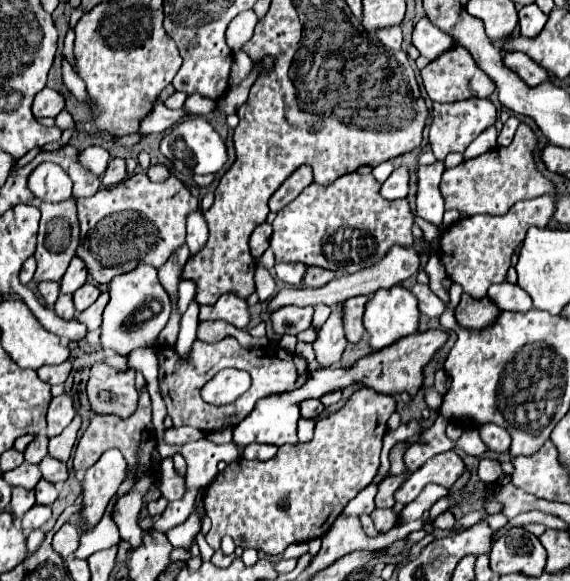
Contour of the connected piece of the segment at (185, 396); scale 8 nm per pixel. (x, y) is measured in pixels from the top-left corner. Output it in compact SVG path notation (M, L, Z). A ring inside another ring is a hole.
M226 337L214 345L204 343L204 341L196 341L192 355L190 355L190 361L176 361L176 369L166 381L166 389L164 389L164 379L160 381L160 391L162 391L164 401L168 405L168 417L172 419L174 427L190 425L190 427L198 427L198 429L204 429L206 433L210 433L210 431L216 431L216 429L228 425L228 423L232 423L232 425L240 423L254 409L258 399L268 397L268 395L294 391L294 389L302 387L306 383L306 379L308 379L308 365L302 357L288 353L280 347L244 349L244 347L240 347L240 343L234 337ZM226 367L248 371L252 377L252 387L246 391L246 395L238 397L230 405L220 405L220 407L208 405L200 397L198 385L202 385L202 379L212 379L218 371L222 371Z

